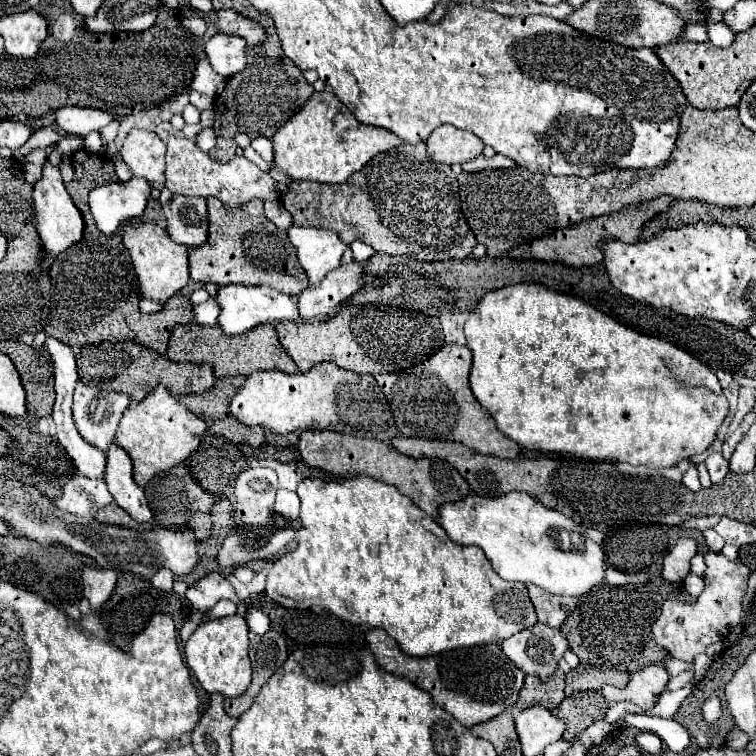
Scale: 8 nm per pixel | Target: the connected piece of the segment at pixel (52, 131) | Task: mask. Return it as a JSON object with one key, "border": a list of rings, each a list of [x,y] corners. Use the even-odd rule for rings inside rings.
{"border":[[[48,126],[48,128],[40,128],[40,130],[32,132],[32,136],[28,138],[28,142],[26,142],[22,148],[18,148],[18,150],[14,152],[14,158],[18,158],[18,160],[20,160],[24,154],[28,156],[28,154],[30,154],[30,150],[48,148],[50,144],[54,144],[54,142],[62,140],[64,136],[66,136],[66,132],[64,132],[60,126]]]}

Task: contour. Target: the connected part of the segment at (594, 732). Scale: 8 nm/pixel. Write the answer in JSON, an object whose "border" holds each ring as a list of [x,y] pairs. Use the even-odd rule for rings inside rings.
{"border":[[[598,720],[598,722],[590,724],[590,726],[582,732],[582,743],[588,749],[592,748],[592,746],[598,746],[598,744],[601,744],[602,740],[606,738],[606,734],[608,734],[610,730],[612,730],[610,724],[604,724],[602,720]]]}

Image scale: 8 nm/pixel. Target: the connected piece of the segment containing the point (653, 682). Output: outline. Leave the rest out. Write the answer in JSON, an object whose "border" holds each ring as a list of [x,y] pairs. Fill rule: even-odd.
{"border":[[[650,664],[644,666],[642,670],[634,672],[630,676],[630,682],[626,688],[616,688],[616,686],[604,686],[602,694],[606,700],[610,702],[632,702],[636,706],[640,706],[644,712],[652,710],[654,704],[658,702],[660,694],[664,692],[668,682],[668,674],[664,670],[662,664]]]}

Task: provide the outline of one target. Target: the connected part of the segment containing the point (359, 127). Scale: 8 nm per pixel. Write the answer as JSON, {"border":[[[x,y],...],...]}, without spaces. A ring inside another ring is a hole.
{"border":[[[314,92],[306,106],[276,130],[274,166],[294,180],[312,180],[340,184],[350,174],[362,170],[376,154],[402,144],[402,140],[386,128],[362,124],[334,96],[334,92]]]}

